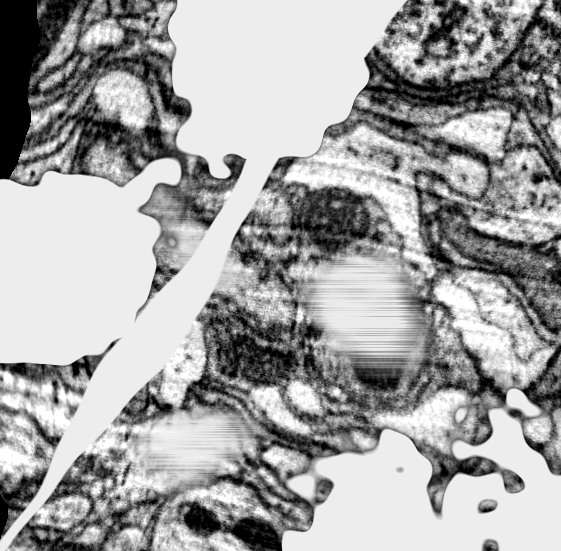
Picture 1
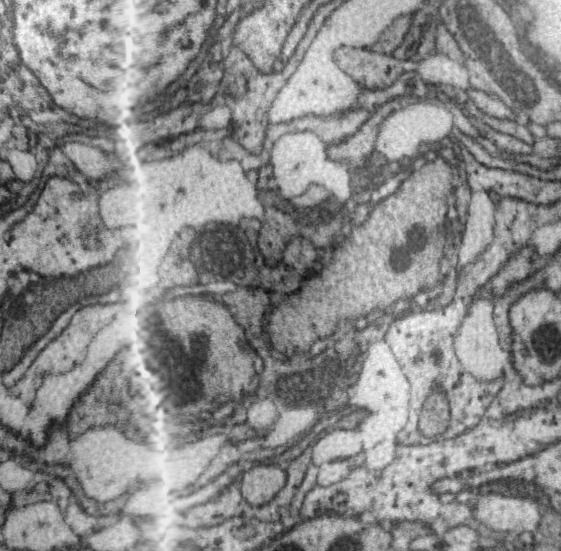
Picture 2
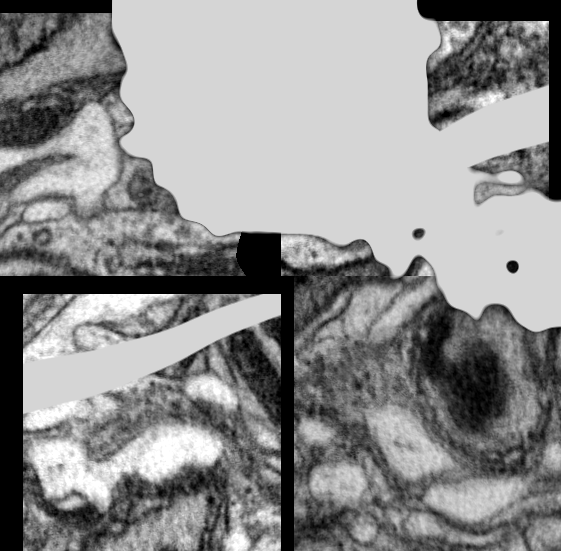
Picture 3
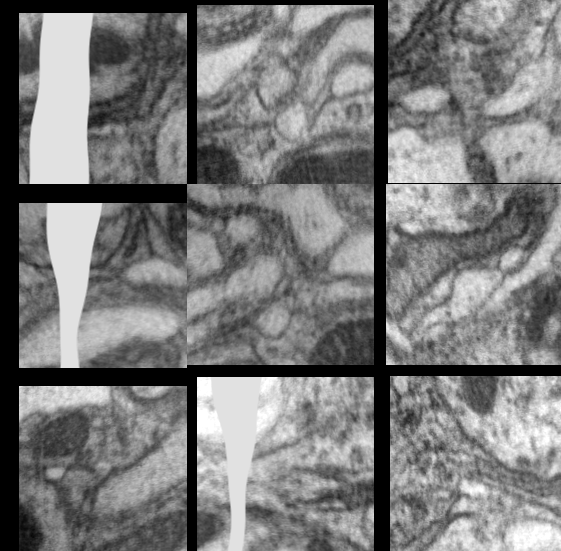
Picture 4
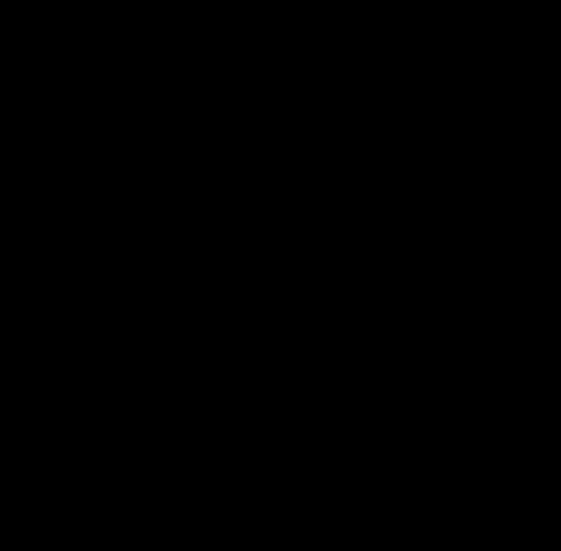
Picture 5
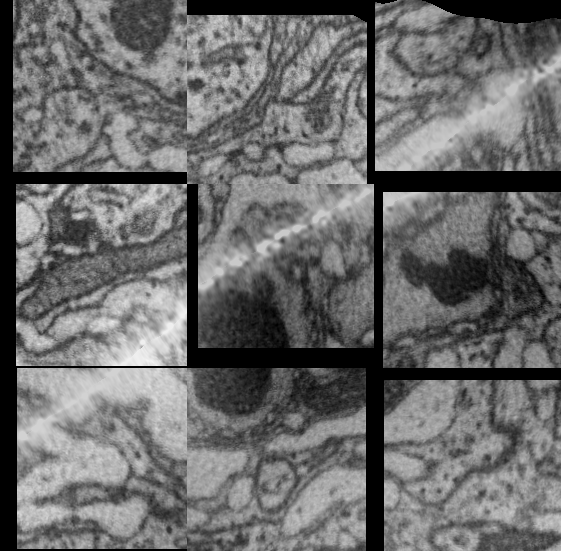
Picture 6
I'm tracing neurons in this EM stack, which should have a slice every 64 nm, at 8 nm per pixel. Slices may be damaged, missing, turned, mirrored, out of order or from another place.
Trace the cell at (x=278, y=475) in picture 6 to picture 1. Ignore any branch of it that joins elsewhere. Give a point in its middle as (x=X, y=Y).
(x=291, y=467)

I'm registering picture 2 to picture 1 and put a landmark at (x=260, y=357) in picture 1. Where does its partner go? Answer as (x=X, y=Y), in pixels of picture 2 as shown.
(x=306, y=384)

